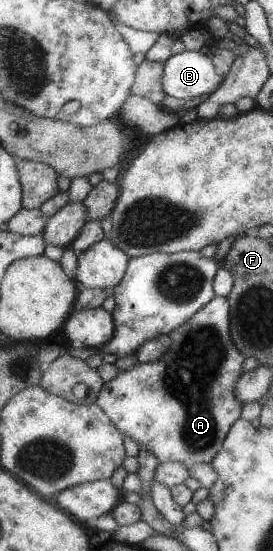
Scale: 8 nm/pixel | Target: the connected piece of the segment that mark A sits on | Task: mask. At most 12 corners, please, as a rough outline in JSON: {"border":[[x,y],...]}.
{"border":[[230,300],[96,405],[160,464],[209,464],[244,409]]}

